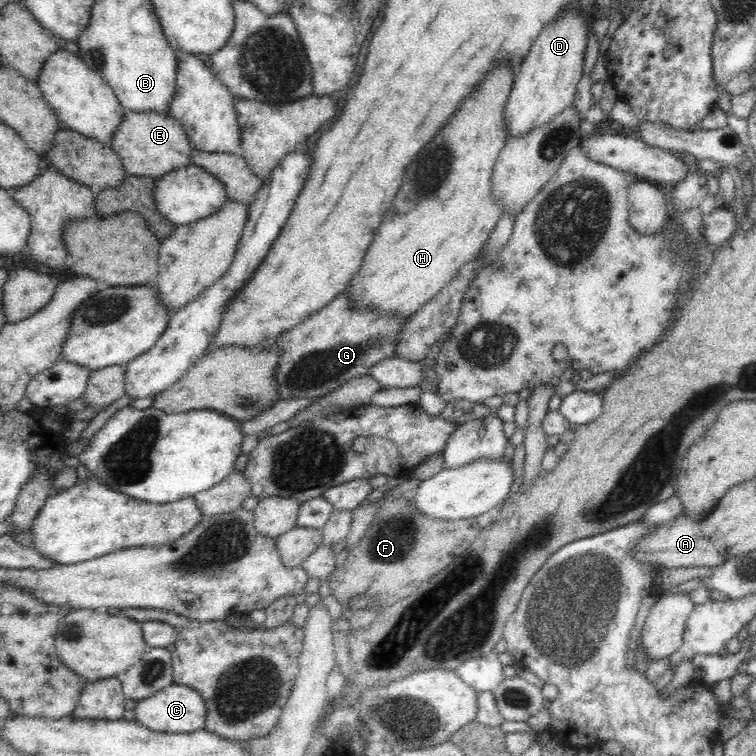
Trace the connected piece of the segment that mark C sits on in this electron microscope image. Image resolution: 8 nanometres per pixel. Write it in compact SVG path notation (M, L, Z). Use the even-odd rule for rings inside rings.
M172 683L148 698L136 701L129 716L150 730L163 733L189 733L204 728L206 705L198 691L184 684Z

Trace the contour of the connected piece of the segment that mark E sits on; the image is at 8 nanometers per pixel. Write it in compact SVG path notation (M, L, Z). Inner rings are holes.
M124 110L122 120L111 138L113 151L120 157L126 176L159 179L166 173L191 163L191 146L182 123L166 113Z

